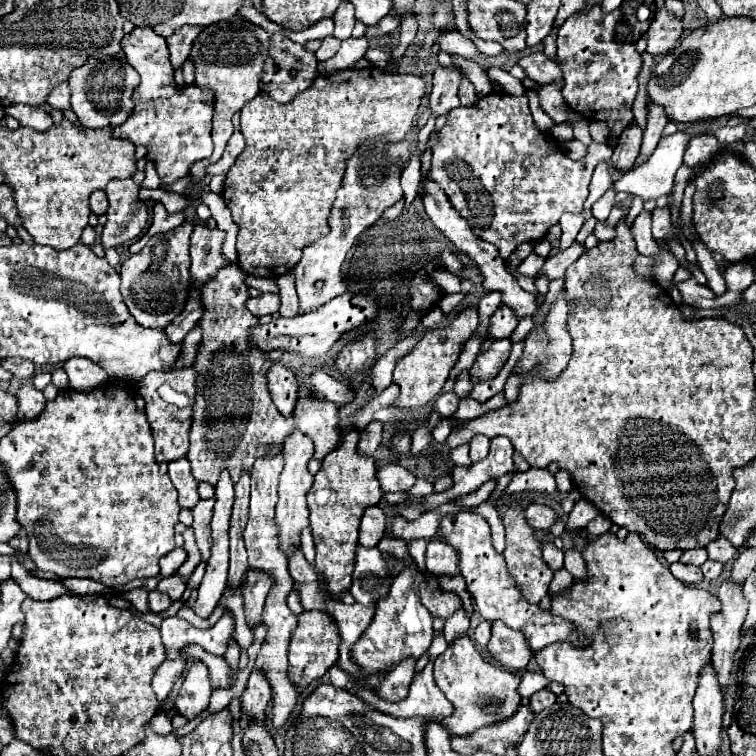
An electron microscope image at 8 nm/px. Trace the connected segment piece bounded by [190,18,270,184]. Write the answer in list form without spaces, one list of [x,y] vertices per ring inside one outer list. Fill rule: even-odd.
[[[230,18],[228,22],[206,26],[196,38],[190,54],[196,64],[196,84],[200,88],[212,88],[216,92],[214,126],[212,126],[214,154],[212,158],[208,158],[208,162],[202,162],[200,166],[192,166],[192,178],[196,184],[204,178],[204,168],[222,156],[228,138],[234,132],[232,116],[260,92],[262,86],[260,74],[268,58],[268,48],[270,48],[270,34],[264,28],[240,18]]]

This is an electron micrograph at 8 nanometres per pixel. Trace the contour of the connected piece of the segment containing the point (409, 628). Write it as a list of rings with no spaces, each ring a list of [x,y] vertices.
[[[412,562],[394,578],[386,600],[376,604],[372,626],[368,626],[360,642],[352,646],[352,658],[356,658],[364,674],[372,674],[376,670],[392,670],[394,662],[400,662],[400,658],[420,658],[428,650],[432,642],[432,614],[420,602],[418,594],[418,588],[424,580],[424,574],[418,572]]]

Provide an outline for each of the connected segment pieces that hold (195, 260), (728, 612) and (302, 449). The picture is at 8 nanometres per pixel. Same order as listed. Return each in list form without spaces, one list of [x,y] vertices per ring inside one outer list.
[[[194,226],[194,232],[190,236],[190,276],[192,284],[204,284],[212,276],[218,274],[218,270],[232,266],[232,262],[222,254],[226,232],[218,228],[208,226]]]
[[[726,578],[718,588],[718,600],[722,602],[720,614],[710,616],[710,626],[714,634],[712,648],[712,664],[718,672],[718,682],[722,688],[728,686],[730,666],[734,652],[740,644],[740,630],[746,616],[746,598],[742,594],[742,586]]]
[[[294,430],[290,438],[284,442],[284,470],[280,474],[280,488],[278,488],[278,504],[276,504],[276,524],[278,524],[278,540],[280,540],[280,550],[290,558],[300,546],[300,532],[308,526],[308,516],[310,510],[306,506],[306,492],[310,490],[314,476],[308,472],[306,464],[314,454],[314,442],[306,436],[300,434],[300,430]]]

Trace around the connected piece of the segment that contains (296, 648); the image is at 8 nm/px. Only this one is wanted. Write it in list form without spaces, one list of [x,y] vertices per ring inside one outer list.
[[[304,610],[298,616],[298,626],[292,634],[290,640],[290,650],[288,650],[288,674],[294,684],[306,686],[312,680],[324,676],[324,672],[336,664],[338,658],[338,646],[340,646],[340,630],[332,614],[322,612],[322,610]]]

